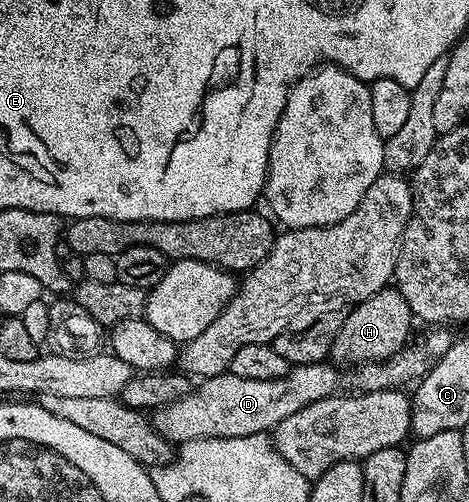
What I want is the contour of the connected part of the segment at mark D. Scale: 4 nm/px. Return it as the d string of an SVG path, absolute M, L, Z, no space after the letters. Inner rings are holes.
M434 326L413 342L407 343L406 347L389 356L387 360L367 360L365 362L355 363L347 372L341 372L339 365L334 362L323 362L321 364L300 364L291 367L288 374L280 378L240 378L234 376L229 370L220 376L208 376L201 381L202 384L195 387L183 400L177 400L171 404L165 404L164 407L157 409L153 413L152 423L157 428L161 436L166 437L171 442L185 442L188 440L203 440L204 438L240 438L248 434L260 434L261 432L269 433L277 428L284 418L289 418L291 414L296 414L296 410L304 410L317 400L323 400L329 396L339 394L354 394L359 392L379 392L396 388L405 389L405 384L413 385L415 382L428 375L434 369L434 363L437 362L443 354L450 349L452 343L451 329L446 326Z

